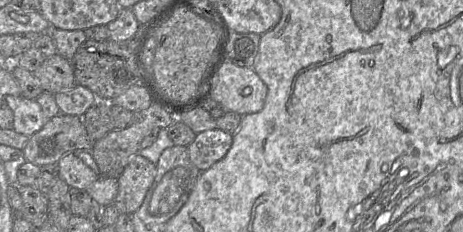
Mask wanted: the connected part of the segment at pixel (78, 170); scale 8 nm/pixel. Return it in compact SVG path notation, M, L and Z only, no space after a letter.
M76 150L60 158L56 176L70 188L86 190L101 174L90 150Z

